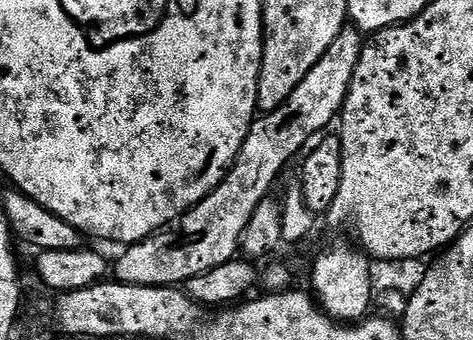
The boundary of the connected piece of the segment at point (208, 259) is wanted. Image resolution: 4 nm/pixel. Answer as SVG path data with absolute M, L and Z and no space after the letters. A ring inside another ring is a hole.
M320 72L320 76L312 76L312 84L302 84L304 92L300 92L300 108L284 108L284 112L274 109L276 116L265 112L253 120L252 129L236 156L236 163L223 182L175 224L136 244L127 245L121 251L124 253L120 261L117 264L115 261L115 279L122 284L145 284L155 288L180 286L183 280L184 283L190 282L194 277L233 259L240 252L242 230L246 230L256 207L271 193L268 191L276 175L296 155L299 157L313 137L327 129L324 127L331 120L333 123L337 119L348 93L348 82L348 72ZM328 76L332 76L332 80L328 80ZM308 92L316 92L316 100L312 100ZM308 108L312 108L312 112L308 112Z

